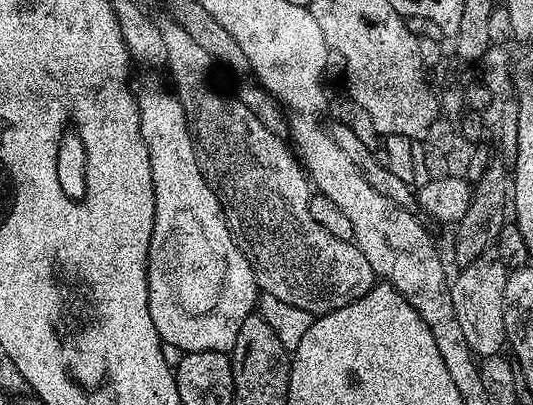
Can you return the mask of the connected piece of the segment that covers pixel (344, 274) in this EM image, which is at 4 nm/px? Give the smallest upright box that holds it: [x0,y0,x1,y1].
[157,16,376,316]

